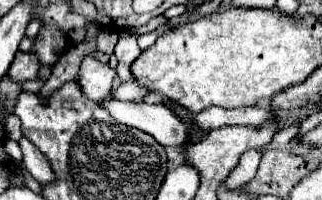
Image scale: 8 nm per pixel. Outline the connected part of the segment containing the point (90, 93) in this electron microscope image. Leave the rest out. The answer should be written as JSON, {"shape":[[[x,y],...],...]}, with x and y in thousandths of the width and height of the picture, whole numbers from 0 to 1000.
{"shape":[[[264,285],[252,305],[252,345],[239,405],[258,425],[258,455],[289,505],[320,505],[345,465],[345,415],[357,395],[357,345],[301,305],[295,285]]]}

